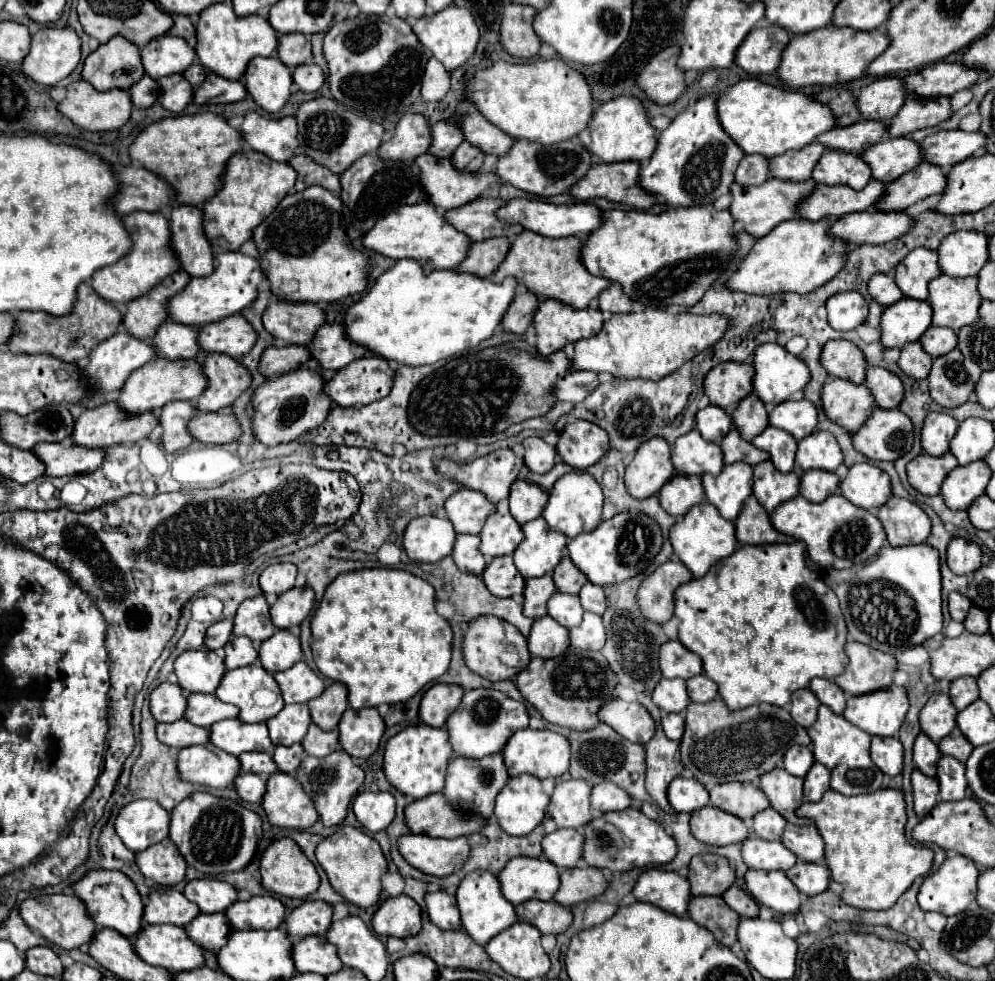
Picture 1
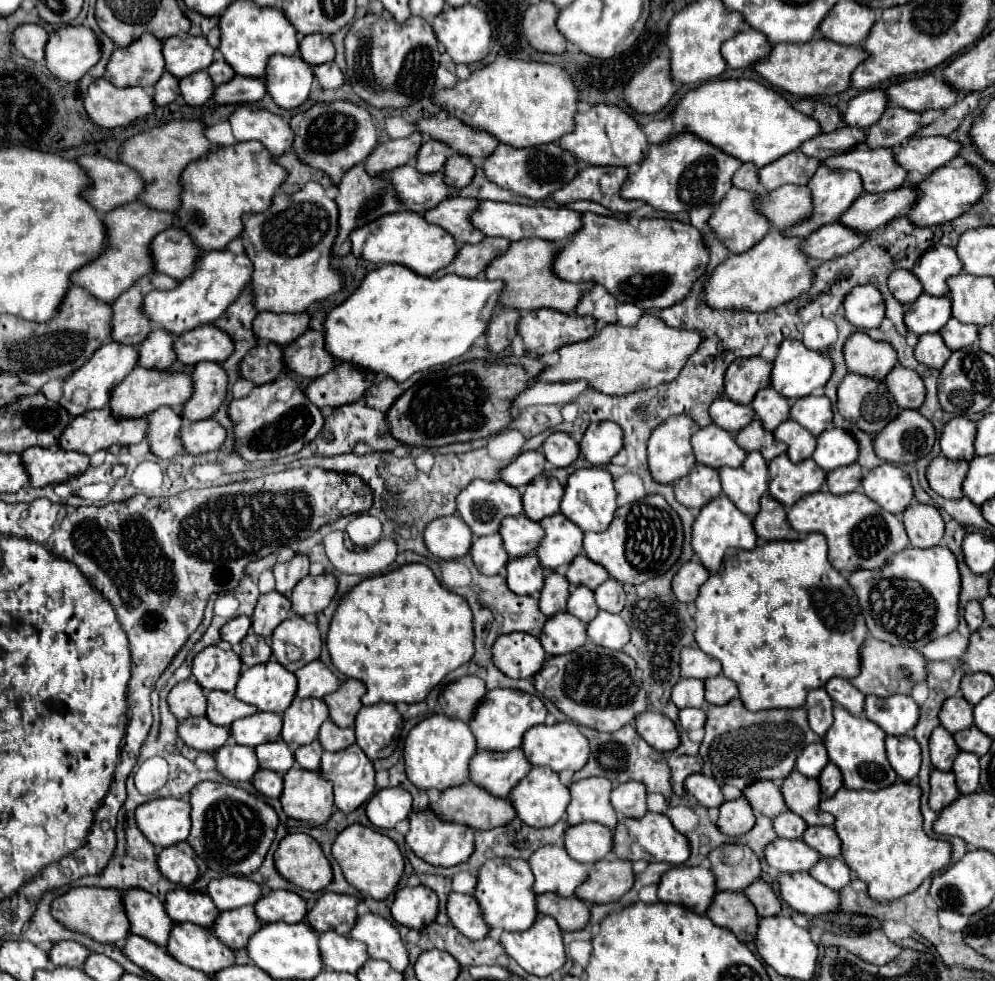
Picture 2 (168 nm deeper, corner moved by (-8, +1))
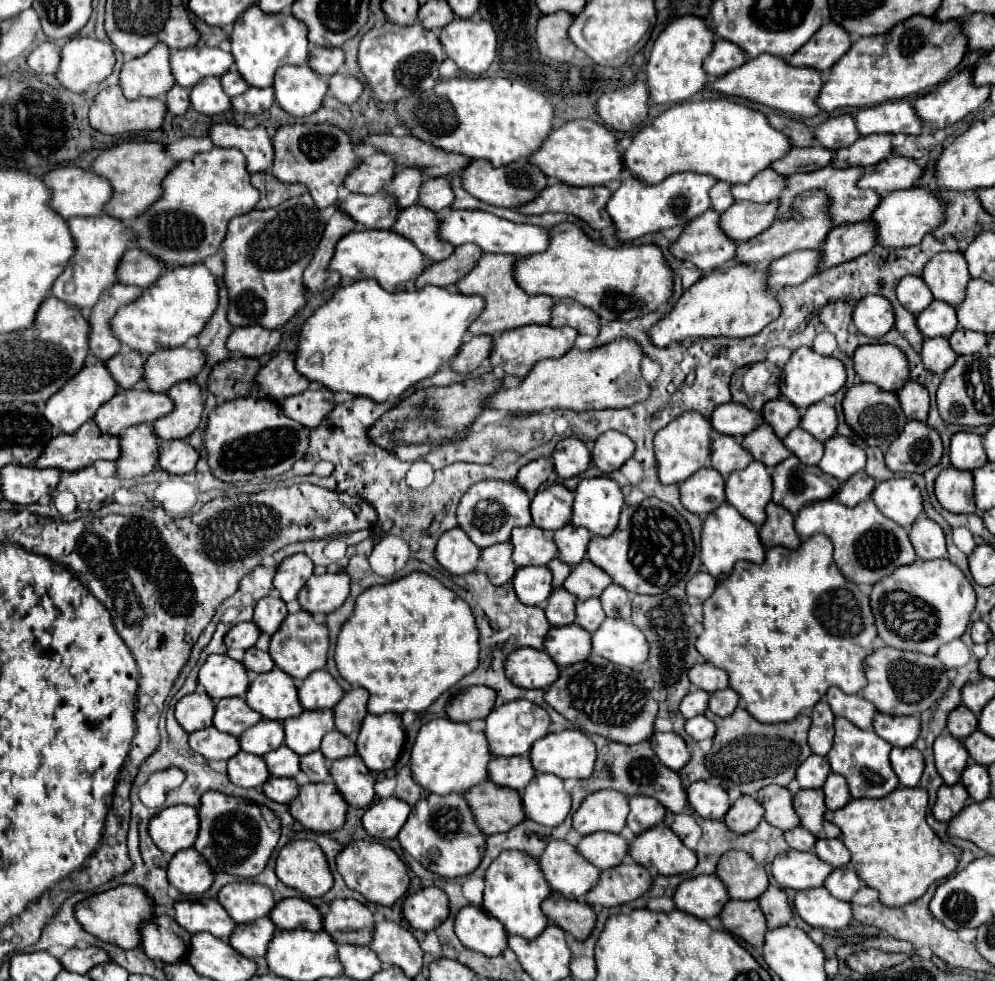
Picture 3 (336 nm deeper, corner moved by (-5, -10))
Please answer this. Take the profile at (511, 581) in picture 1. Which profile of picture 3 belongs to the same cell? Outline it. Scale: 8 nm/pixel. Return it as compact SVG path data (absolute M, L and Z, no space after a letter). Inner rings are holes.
M519 567L513 577L513 587L521 603L543 605L553 591L551 579L547 567Z

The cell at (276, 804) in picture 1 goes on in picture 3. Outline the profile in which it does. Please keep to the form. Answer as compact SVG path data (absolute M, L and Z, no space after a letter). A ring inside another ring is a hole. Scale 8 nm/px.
M307 783L289 803L289 811L307 829L331 833L345 825L347 803L333 783Z

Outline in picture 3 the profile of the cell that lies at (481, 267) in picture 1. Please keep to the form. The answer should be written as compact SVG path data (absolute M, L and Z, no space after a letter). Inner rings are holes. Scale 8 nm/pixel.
M473 243L459 245L455 247L453 255L449 255L449 259L427 265L427 269L417 277L415 287L421 289L425 285L435 285L449 289L455 281L465 277L475 267L479 257L481 257L481 249L475 247Z

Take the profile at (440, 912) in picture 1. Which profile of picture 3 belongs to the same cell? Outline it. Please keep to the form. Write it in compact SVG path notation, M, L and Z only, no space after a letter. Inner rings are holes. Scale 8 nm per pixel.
M467 905L459 911L455 933L467 949L487 957L497 957L507 949L509 935L505 927L501 927L491 915L485 915L485 909L479 905Z

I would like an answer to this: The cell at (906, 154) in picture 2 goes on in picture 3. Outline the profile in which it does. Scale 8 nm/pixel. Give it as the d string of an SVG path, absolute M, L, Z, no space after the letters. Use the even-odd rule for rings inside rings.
M887 157L875 167L867 169L865 175L857 181L857 187L861 189L873 189L879 195L899 191L899 189L909 189L915 187L923 169L907 157Z

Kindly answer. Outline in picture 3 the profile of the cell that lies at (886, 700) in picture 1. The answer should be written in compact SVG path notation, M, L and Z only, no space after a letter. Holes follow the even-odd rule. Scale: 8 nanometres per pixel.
M877 713L873 729L893 747L911 747L919 737L919 719L915 715L897 717L897 715Z

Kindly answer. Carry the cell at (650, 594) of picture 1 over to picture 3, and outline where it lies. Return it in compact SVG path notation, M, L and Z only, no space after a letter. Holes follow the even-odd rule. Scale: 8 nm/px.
M699 571L687 583L687 601L691 605L701 605L705 599L709 599L709 595L713 595L715 587L717 587L717 581L713 579L713 575L709 575L709 571Z

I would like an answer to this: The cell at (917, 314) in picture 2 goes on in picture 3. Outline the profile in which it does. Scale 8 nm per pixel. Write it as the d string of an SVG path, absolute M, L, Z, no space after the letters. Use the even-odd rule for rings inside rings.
M933 301L925 311L917 315L919 331L925 337L949 337L957 329L955 313L955 307L949 307L949 303Z

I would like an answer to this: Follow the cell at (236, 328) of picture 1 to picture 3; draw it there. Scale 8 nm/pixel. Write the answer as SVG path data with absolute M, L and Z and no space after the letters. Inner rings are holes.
M161 349L147 357L143 365L143 381L153 393L167 393L173 383L193 379L203 365L205 357L199 349Z

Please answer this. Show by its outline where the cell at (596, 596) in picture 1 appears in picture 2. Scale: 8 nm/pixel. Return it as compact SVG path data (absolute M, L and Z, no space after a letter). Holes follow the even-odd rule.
M608 578L604 584L600 584L594 590L594 596L596 596L598 610L608 610L608 612L618 614L624 608L624 588L622 588L622 584L618 584L612 578Z

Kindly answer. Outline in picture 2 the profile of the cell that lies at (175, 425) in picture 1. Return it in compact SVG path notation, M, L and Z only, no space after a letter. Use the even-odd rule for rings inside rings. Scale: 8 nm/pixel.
M160 406L156 412L152 412L148 418L148 438L150 438L150 450L158 458L174 458L182 452L180 444L180 412L168 406Z

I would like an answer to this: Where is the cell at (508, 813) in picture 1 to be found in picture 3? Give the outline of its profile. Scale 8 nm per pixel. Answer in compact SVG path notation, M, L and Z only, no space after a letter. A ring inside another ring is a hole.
M537 773L521 793L527 819L555 827L565 821L571 811L571 793L565 791L557 775Z

